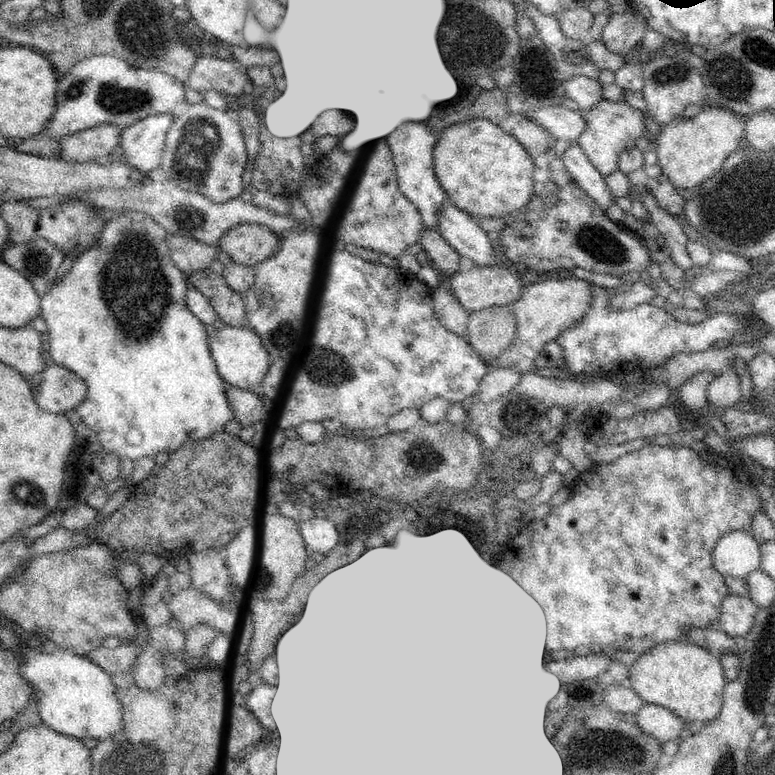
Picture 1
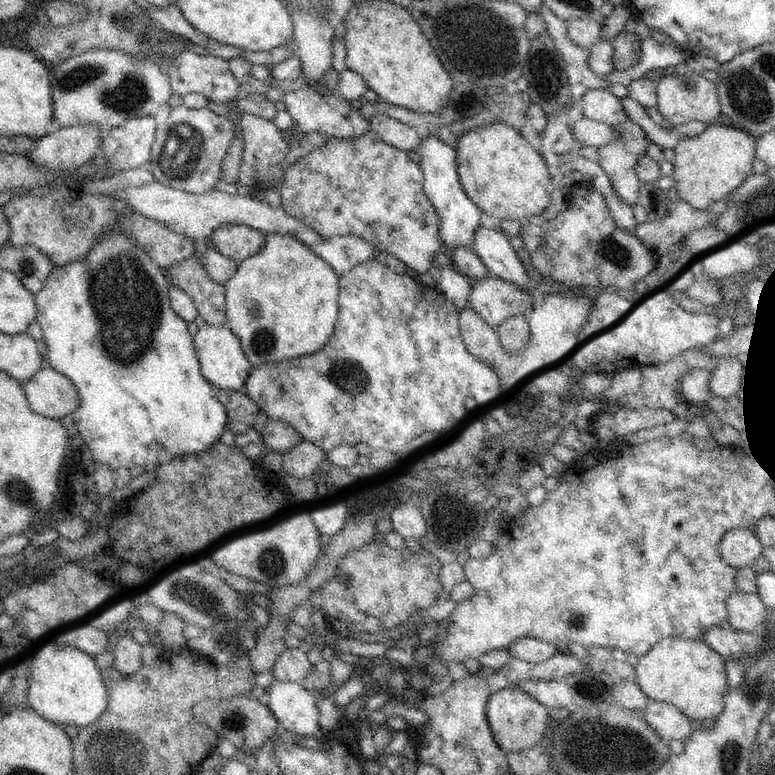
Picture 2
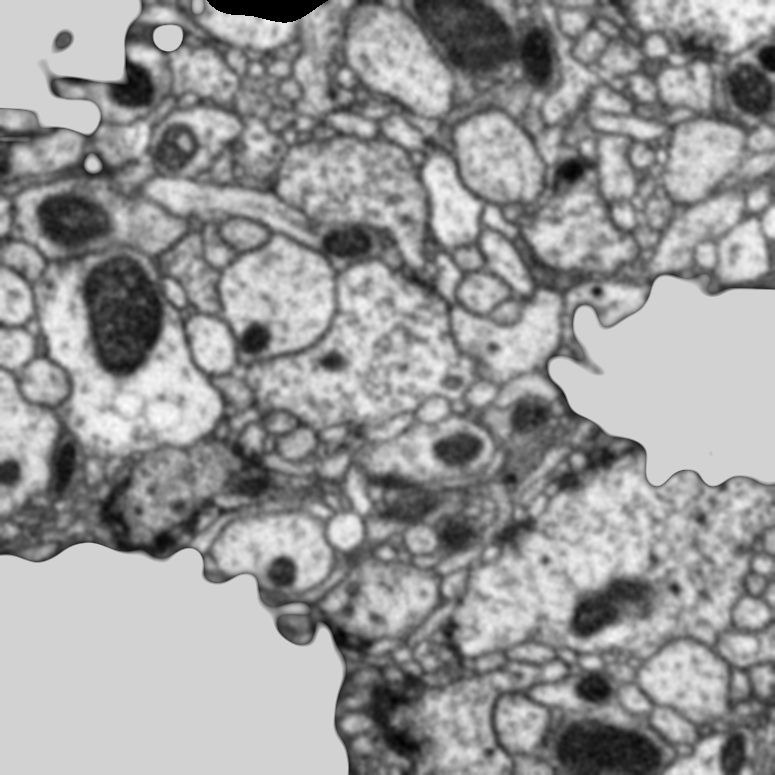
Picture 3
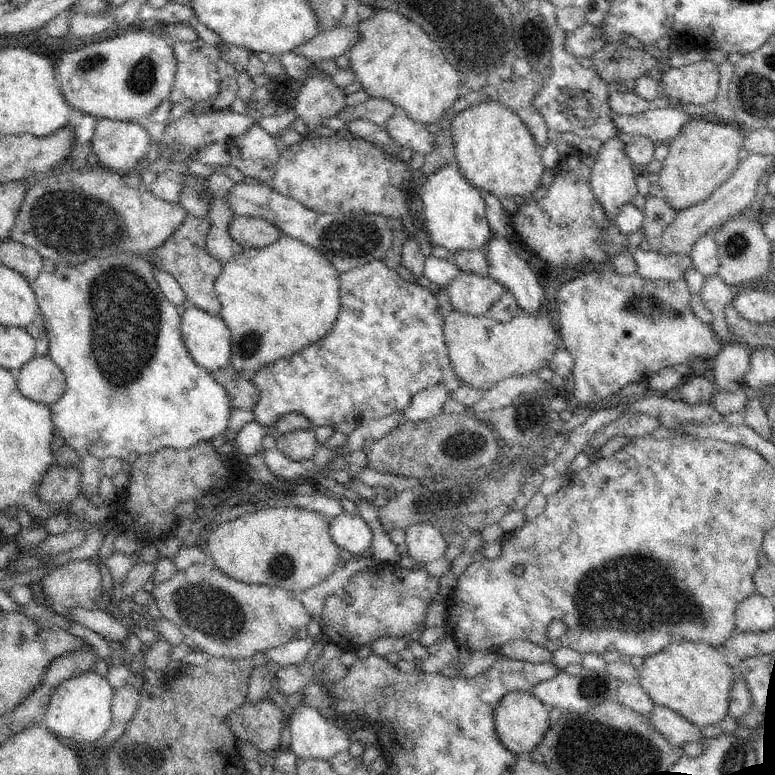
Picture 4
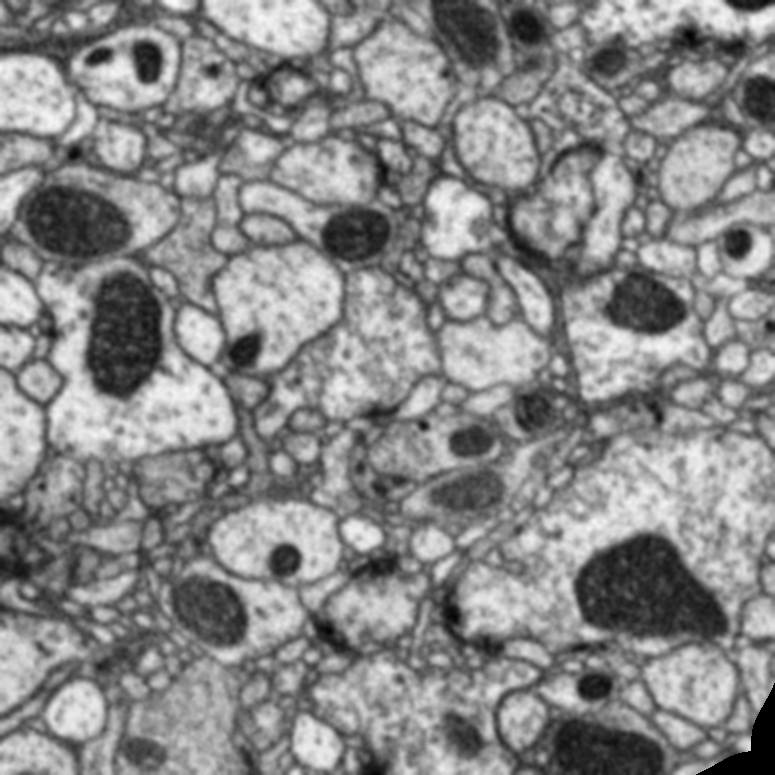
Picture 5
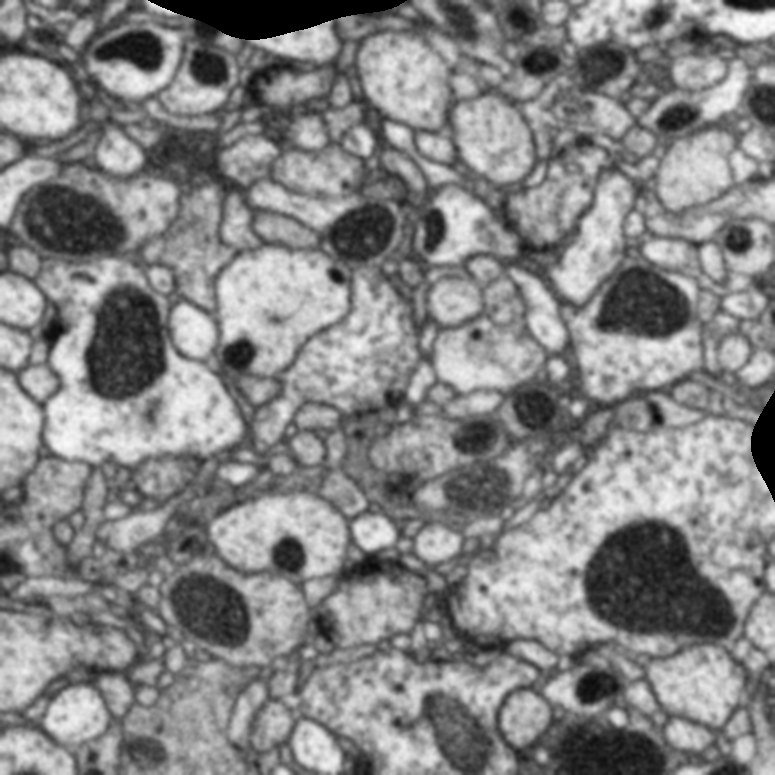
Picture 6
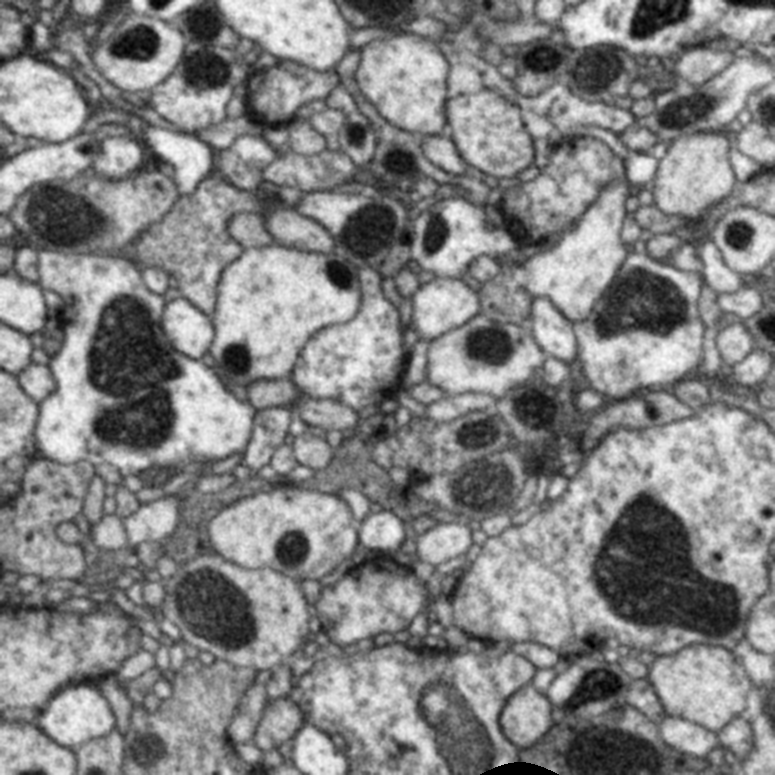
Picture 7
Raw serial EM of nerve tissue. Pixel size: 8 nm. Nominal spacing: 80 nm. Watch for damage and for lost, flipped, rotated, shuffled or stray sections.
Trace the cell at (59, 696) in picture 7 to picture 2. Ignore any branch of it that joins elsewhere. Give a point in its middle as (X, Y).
(66, 686)

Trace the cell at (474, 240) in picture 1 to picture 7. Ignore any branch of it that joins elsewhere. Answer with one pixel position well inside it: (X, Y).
(552, 331)

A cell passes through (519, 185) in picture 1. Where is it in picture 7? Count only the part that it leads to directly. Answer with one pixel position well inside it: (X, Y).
(490, 133)

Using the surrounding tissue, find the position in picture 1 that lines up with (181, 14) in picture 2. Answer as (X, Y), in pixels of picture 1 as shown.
(194, 15)

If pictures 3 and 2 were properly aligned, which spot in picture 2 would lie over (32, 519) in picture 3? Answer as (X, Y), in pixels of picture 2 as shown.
(39, 531)

